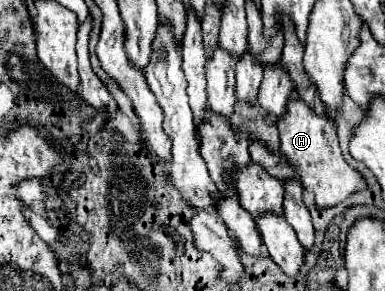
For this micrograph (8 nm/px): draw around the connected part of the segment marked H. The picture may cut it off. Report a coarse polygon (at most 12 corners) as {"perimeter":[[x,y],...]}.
{"perimeter":[[299,95],[277,121],[281,153],[317,207],[343,203],[365,179],[337,125]]}

